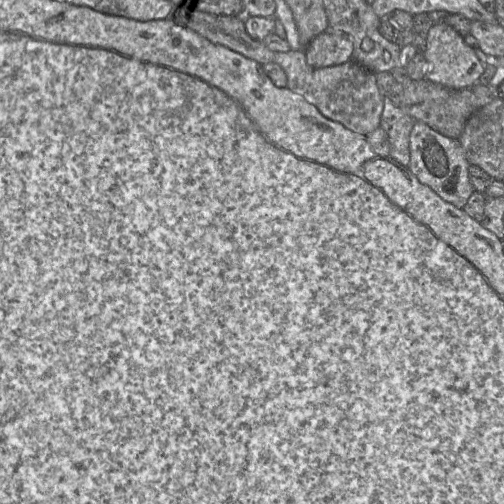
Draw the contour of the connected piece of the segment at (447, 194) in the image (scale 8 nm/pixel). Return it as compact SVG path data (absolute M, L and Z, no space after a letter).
M415 121L410 132L409 170L417 179L430 187L444 201L457 208L466 205L474 188L469 177L469 162L458 139L451 139L430 128L421 121Z

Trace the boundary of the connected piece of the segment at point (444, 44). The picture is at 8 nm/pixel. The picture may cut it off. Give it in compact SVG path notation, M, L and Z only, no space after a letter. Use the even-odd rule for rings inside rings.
M445 23L433 24L426 35L424 50L426 60L425 78L453 89L463 89L478 83L484 65L477 57L473 47L467 45L463 37Z

